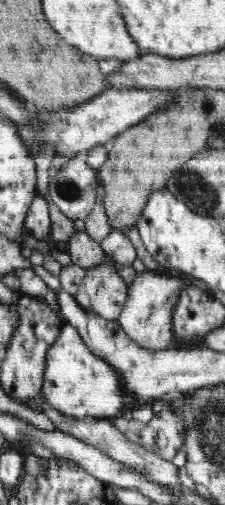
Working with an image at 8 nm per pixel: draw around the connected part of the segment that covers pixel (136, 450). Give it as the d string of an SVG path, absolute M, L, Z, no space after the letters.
M42 393L41 395L38 395L38 399L36 399L36 401L40 400L41 403L38 404L38 407L43 407L42 412L47 413L47 417L55 424L58 431L73 435L74 437L97 447L108 457L122 462L124 465L131 467L136 471L140 470L140 473L144 474L151 483L156 483L163 487L173 487L173 489L182 487L180 479L178 478L178 467L172 464L172 462L162 459L159 455L144 449L141 445L126 439L126 436L120 434L120 432L114 428L111 419L87 418L86 420L76 420L62 415L60 412L50 410L50 408L45 405L45 401L42 400Z

